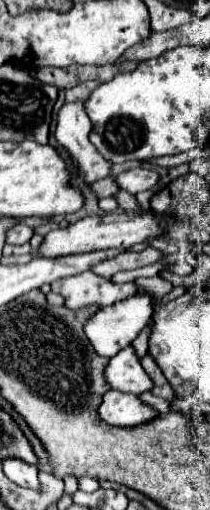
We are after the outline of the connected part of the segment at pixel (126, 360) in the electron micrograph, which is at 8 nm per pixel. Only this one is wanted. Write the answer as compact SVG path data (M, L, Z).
M128 345L116 357L110 359L106 367L106 381L110 383L112 389L118 389L122 393L134 393L134 395L152 391L154 387L154 381L142 369L140 359L132 345Z

